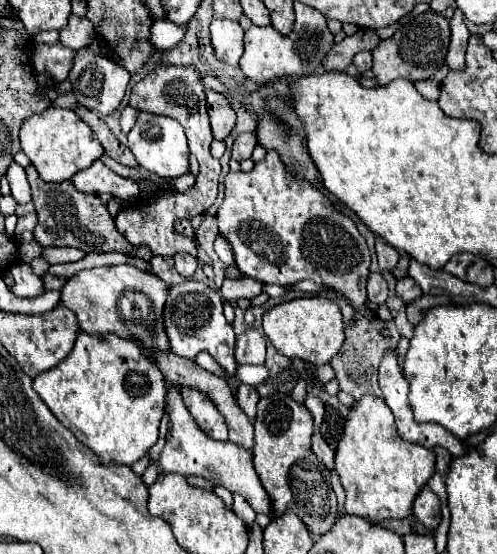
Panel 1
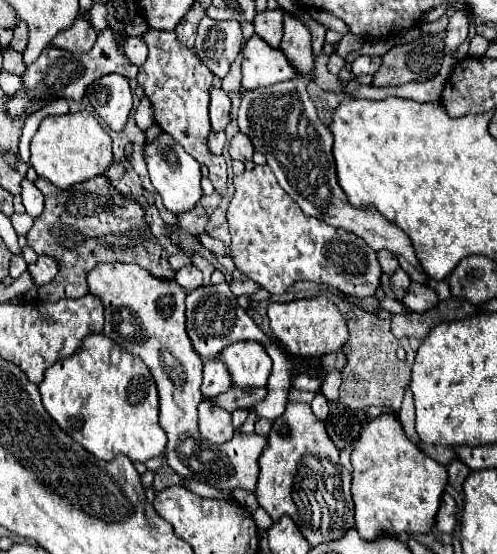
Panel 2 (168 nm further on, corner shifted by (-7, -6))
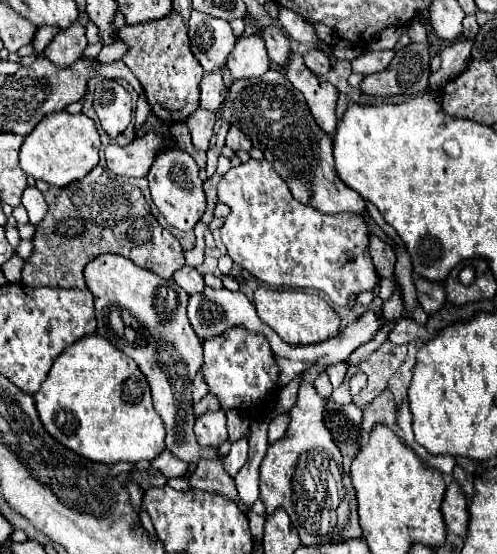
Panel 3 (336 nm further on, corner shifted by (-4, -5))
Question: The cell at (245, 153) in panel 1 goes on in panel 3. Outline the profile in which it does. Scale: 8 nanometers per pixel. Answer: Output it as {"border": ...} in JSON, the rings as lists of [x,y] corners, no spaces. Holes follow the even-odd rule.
{"border":[[[230,126],[228,136],[226,136],[226,146],[232,148],[234,152],[238,152],[238,150],[250,150],[250,148],[252,148],[252,142],[250,142],[248,136],[246,136],[244,132],[240,132],[236,126]]]}

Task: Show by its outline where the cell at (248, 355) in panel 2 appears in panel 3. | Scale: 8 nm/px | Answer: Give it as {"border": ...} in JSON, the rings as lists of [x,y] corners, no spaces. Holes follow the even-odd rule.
{"border":[[[230,328],[224,336],[214,336],[212,340],[202,342],[204,348],[204,364],[200,366],[200,374],[220,402],[222,412],[240,410],[258,418],[268,406],[276,402],[278,390],[278,364],[274,352],[258,332],[248,332],[246,328]]]}

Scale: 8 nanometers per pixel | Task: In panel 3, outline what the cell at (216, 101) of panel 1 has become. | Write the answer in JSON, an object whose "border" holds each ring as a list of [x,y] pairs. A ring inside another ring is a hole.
{"border":[[[222,72],[204,74],[200,82],[200,106],[206,110],[218,110],[222,100],[226,98],[226,84],[222,80]]]}

